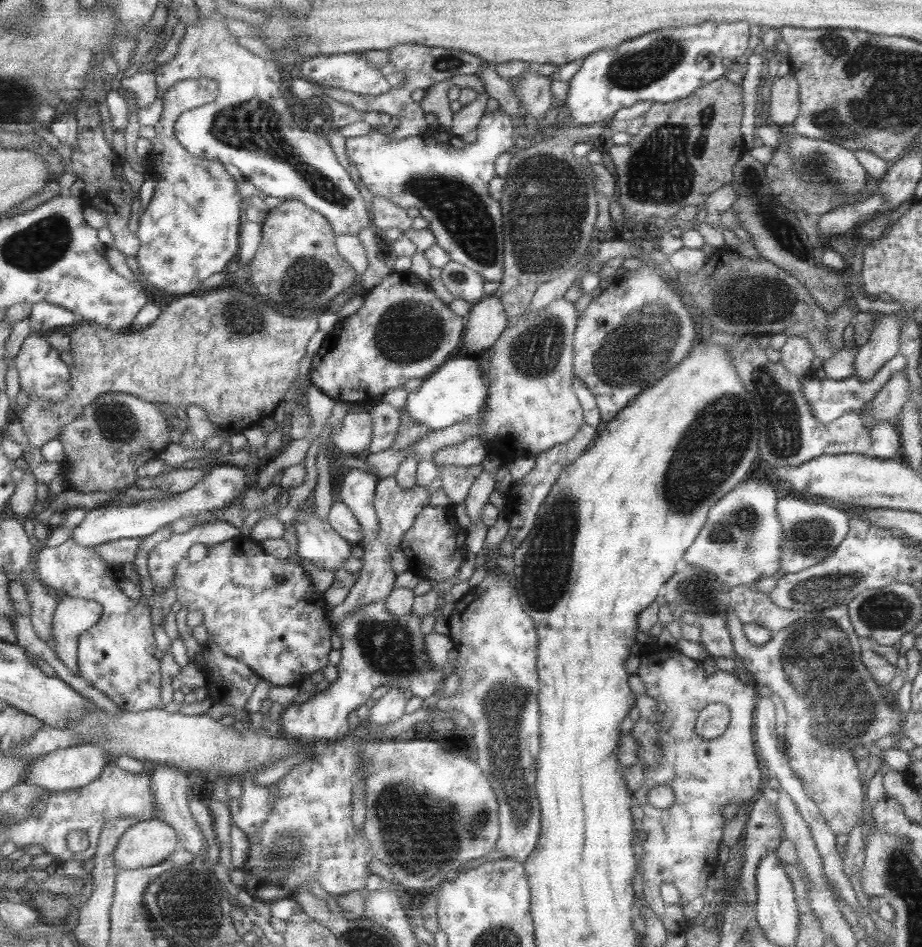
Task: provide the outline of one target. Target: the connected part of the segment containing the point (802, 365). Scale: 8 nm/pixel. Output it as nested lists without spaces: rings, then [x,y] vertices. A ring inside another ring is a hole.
[[[801,336],[788,337],[778,352],[778,363],[791,375],[798,377],[807,374],[811,361],[814,359],[811,346]]]

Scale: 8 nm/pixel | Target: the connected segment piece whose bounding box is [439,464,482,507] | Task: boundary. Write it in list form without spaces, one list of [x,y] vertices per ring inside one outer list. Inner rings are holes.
[[[441,466],[440,480],[442,488],[451,500],[451,507],[465,502],[465,497],[476,476],[482,471],[481,466]],[[453,502],[453,503],[452,503]]]

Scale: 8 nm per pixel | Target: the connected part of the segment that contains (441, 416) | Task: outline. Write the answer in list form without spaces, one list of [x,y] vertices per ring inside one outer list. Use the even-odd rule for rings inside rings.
[[[452,358],[425,379],[419,389],[409,393],[401,411],[409,413],[413,420],[425,423],[432,430],[439,430],[479,413],[487,398],[488,381],[477,361],[473,358]]]

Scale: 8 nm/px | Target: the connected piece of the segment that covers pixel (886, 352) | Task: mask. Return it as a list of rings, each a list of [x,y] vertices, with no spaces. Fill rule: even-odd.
[[[883,314],[874,325],[868,340],[857,347],[853,361],[853,376],[867,382],[891,357],[899,346],[898,320],[894,314]]]

